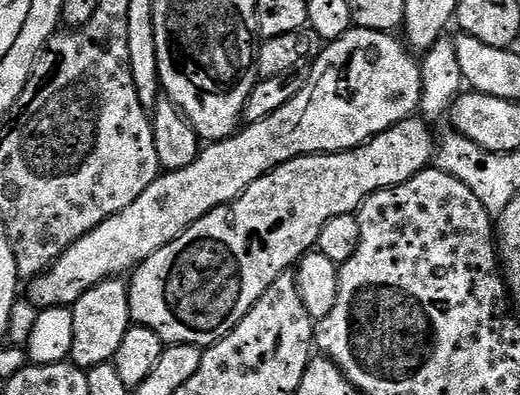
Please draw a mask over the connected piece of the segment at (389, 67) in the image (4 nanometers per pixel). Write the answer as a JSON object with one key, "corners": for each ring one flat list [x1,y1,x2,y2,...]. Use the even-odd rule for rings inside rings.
{"corners":[[351,28,344,36,337,38,336,41,325,43,322,48,322,55,315,58,309,67,308,77,306,83,302,86,302,91,296,96,292,96,292,100,288,100,288,104,284,104,284,108,272,112,272,116,268,116,264,120,243,125,231,138,209,143,209,145,198,153,198,158,188,168,159,173,158,179,148,188,144,188,144,192,140,192,140,196,136,196,136,200,132,200,132,204,128,204,128,208,124,208,124,212,116,212,116,216,108,216,108,220,104,220,104,224,100,224,92,232,88,232,82,238,78,238,76,244,69,246,45,274,29,279,28,286,30,286,31,304,38,306,37,308,49,308,51,306,73,307,74,302,80,300,80,296,84,296,84,292,88,292,88,288,92,288,109,278,129,275,141,262,148,260,148,256,152,256,160,248,172,244,172,240,176,240,188,227,196,224,196,220,208,216,208,212,212,212,216,208,227,206,228,203,234,202,251,184,256,180,260,180,260,176,271,174,280,164,284,164,288,160,299,158,305,154,339,154,342,150,355,150,357,146,366,145,371,138,388,132,388,128,392,128,404,120,415,117,422,105,422,68,419,59,417,57,414,59,413,56,415,57,415,55,401,41,398,43,394,37,395,35,390,32]]}

